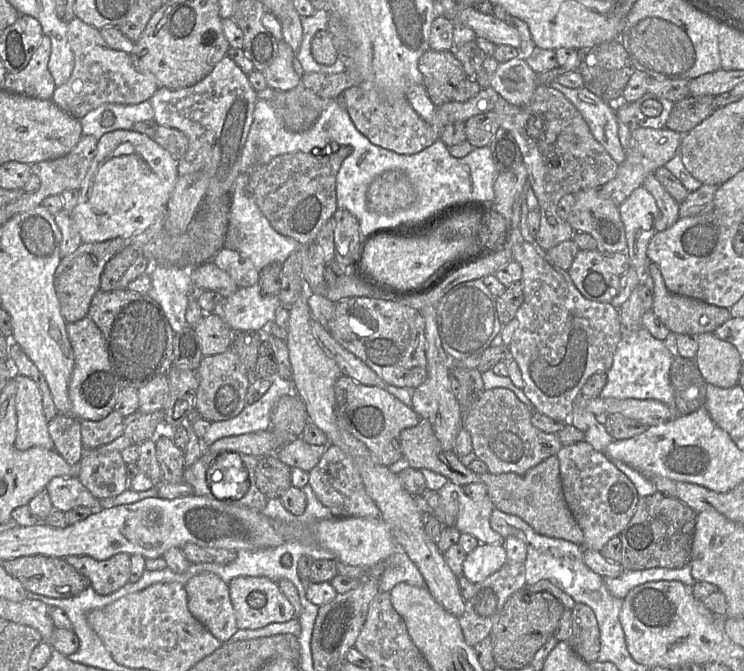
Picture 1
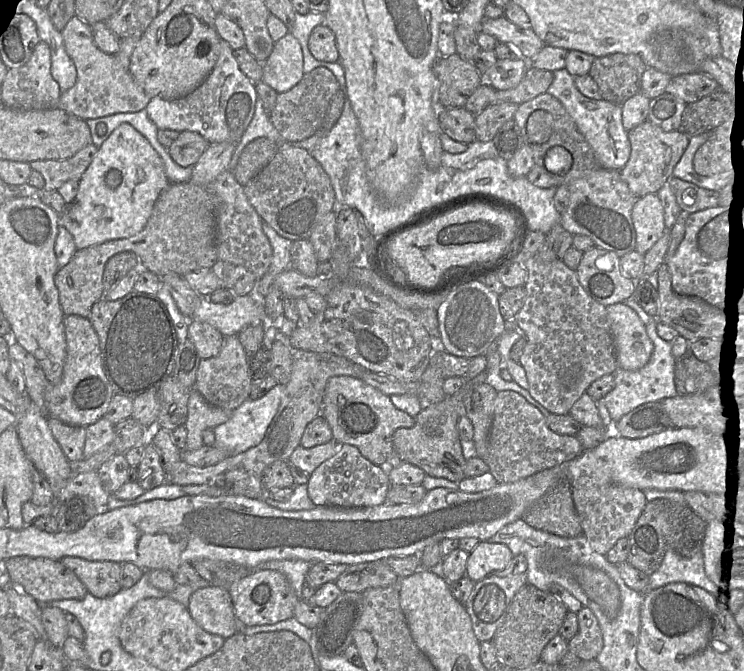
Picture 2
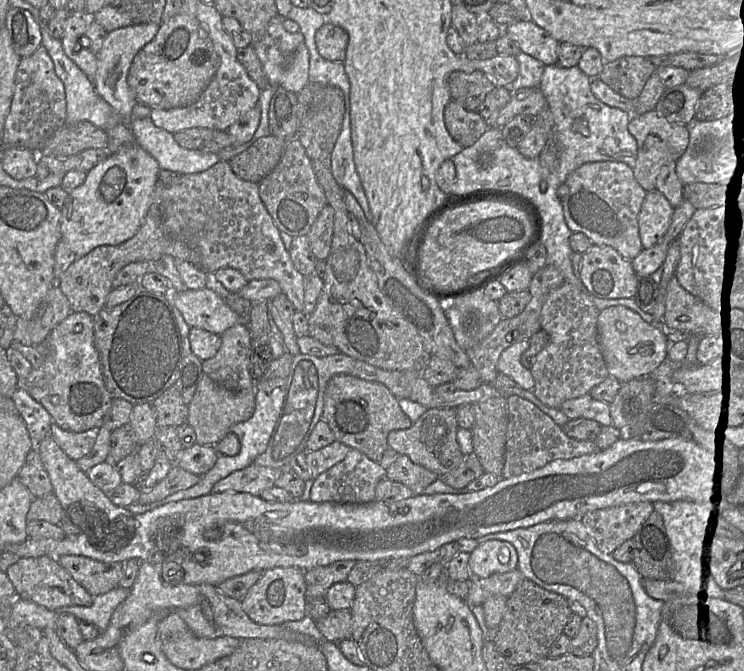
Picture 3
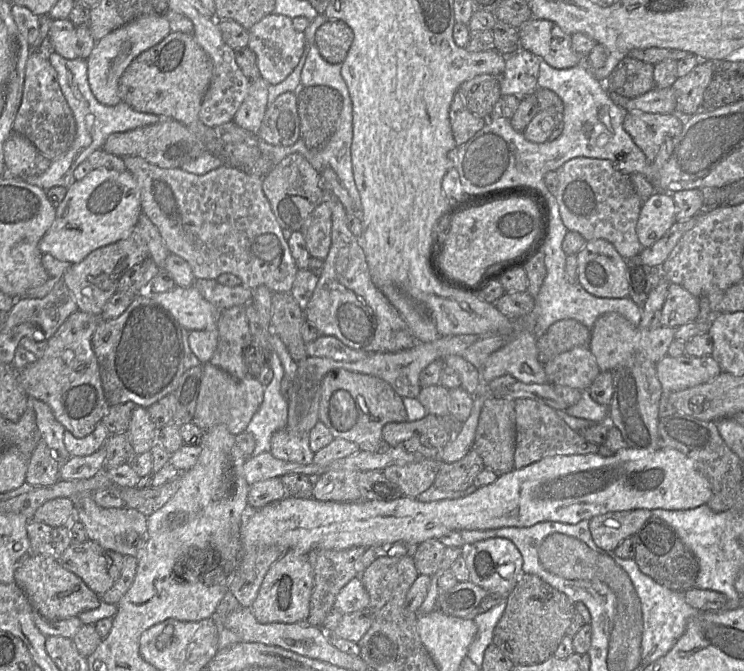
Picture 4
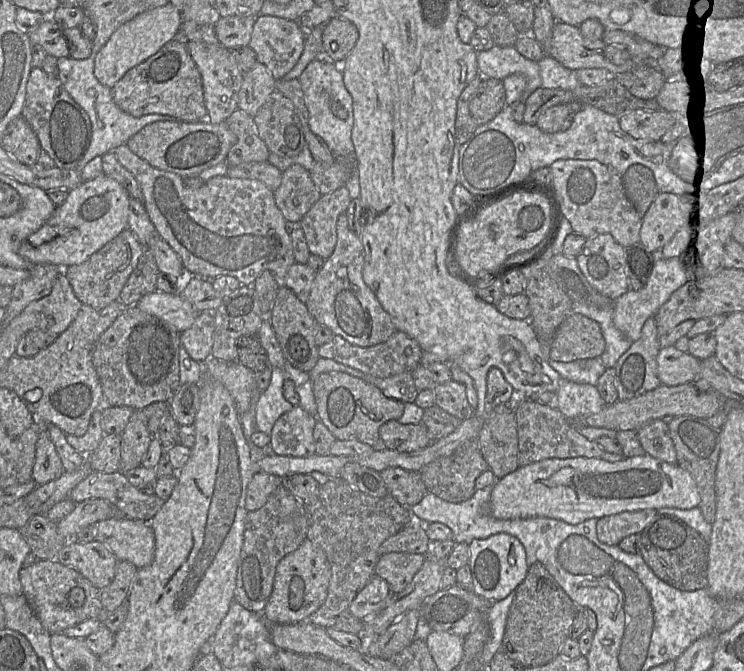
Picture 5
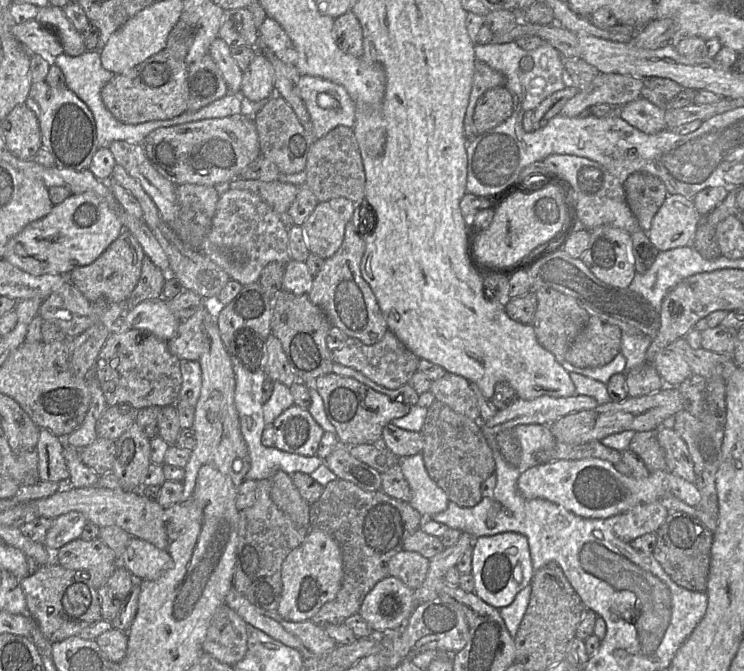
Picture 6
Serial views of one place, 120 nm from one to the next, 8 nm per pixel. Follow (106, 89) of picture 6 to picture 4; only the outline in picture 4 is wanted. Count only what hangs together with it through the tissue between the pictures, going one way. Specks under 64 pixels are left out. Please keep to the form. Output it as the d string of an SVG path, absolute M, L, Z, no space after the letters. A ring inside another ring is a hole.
M171 31L161 42L151 47L150 49L142 52L134 60L132 60L132 62L129 64L129 66L126 68L126 70L124 71L124 73L119 79L119 82L118 82L119 96L122 102L126 103L132 109L138 112L154 114L157 116L166 116L167 118L171 118L173 120L179 121L180 123L185 125L193 134L195 134L200 140L203 141L203 143L206 146L207 151L223 159L223 151L224 151L225 144L222 143L220 140L218 140L214 136L213 128L205 126L199 119L199 111L201 108L201 104L202 104L204 95L210 85L210 82L212 79L212 73L213 73L212 61L210 57L207 55L207 53L198 45L198 43L196 42L194 38L194 35Z

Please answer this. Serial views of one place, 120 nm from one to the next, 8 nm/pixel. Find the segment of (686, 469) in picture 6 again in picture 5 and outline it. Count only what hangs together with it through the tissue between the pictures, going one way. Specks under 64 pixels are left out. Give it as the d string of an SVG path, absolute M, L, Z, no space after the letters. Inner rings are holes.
M661 419L652 420L636 430L645 453L658 460L677 464L677 454L668 425Z

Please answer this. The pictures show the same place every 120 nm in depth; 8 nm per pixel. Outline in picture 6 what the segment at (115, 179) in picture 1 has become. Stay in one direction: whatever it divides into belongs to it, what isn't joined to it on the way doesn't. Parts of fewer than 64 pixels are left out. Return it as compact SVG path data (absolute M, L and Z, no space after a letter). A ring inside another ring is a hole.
M90 192L71 194L63 202L54 205L45 217L29 223L14 236L6 245L3 259L31 275L61 274L68 277L73 268L96 260L123 230L118 215L105 199Z

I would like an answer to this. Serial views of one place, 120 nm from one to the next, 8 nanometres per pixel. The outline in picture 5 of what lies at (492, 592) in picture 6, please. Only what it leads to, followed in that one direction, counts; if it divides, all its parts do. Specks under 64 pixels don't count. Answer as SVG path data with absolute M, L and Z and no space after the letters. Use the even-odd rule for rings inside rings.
M507 533L472 540L469 544L468 564L472 575L472 591L490 601L502 600L515 591L525 579L529 568L523 544Z

